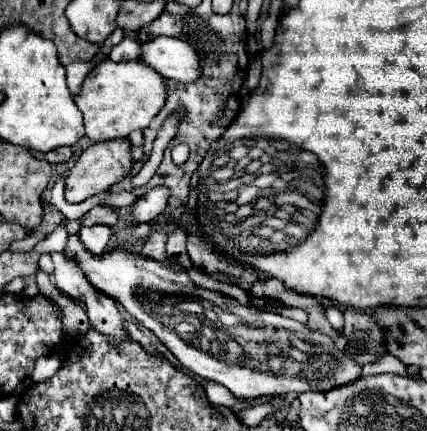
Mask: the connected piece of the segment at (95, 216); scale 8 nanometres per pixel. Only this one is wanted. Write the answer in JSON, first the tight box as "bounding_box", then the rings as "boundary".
{"bounding_box":[84,206,118,226],"boundary":[[[96,206],[84,214],[84,226],[94,226],[94,224],[114,226],[116,222],[118,222],[118,212],[116,208],[110,206]]]}

